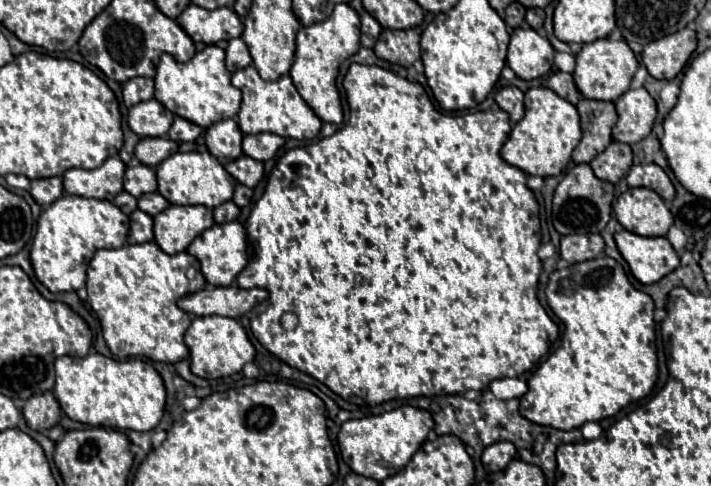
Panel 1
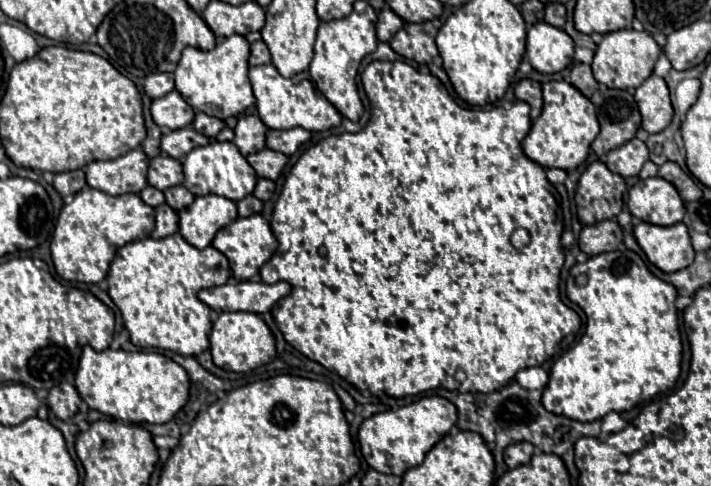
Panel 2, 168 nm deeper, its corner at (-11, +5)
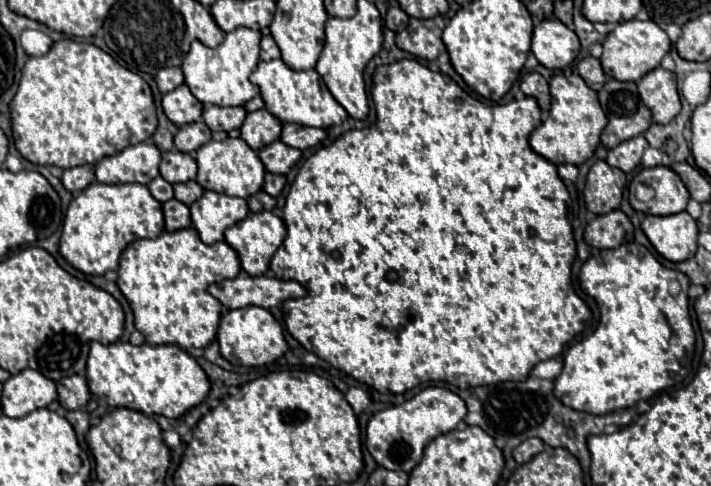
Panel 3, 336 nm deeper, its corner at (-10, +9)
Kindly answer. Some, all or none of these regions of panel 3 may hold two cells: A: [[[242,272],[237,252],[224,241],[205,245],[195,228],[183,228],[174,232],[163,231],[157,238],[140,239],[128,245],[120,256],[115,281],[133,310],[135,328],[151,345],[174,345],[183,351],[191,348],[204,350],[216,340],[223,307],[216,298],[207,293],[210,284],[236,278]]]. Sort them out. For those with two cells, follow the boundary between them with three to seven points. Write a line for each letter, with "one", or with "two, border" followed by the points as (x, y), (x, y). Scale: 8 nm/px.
A: one

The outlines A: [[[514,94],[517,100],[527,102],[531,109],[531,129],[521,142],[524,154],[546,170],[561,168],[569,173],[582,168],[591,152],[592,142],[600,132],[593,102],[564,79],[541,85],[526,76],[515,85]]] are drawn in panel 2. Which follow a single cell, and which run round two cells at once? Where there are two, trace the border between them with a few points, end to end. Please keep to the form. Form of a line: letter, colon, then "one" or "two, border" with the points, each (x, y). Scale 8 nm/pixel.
A: two, border (541, 85), (542, 107), (540, 113), (532, 122)

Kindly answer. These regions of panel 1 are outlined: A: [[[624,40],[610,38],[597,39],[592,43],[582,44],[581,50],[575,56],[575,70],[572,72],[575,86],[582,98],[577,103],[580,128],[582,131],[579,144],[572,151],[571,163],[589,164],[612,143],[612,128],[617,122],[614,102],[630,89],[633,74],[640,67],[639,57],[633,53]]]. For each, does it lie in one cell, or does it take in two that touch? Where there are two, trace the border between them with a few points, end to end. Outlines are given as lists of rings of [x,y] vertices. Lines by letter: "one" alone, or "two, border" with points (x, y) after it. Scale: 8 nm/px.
A: two, border (582, 98), (598, 100), (613, 102)

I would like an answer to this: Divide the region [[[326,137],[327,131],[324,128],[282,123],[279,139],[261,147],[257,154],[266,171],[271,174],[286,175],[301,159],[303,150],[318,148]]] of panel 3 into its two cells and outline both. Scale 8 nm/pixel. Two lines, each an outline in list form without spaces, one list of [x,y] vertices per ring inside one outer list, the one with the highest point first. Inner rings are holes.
[[[282,123],[281,134],[278,140],[283,142],[283,145],[305,151],[311,147],[318,148],[326,137],[327,131],[324,128],[301,126],[301,124],[295,123]]]
[[[277,140],[261,147],[257,154],[266,171],[271,174],[286,175],[301,159],[302,150],[283,145],[283,142]]]

